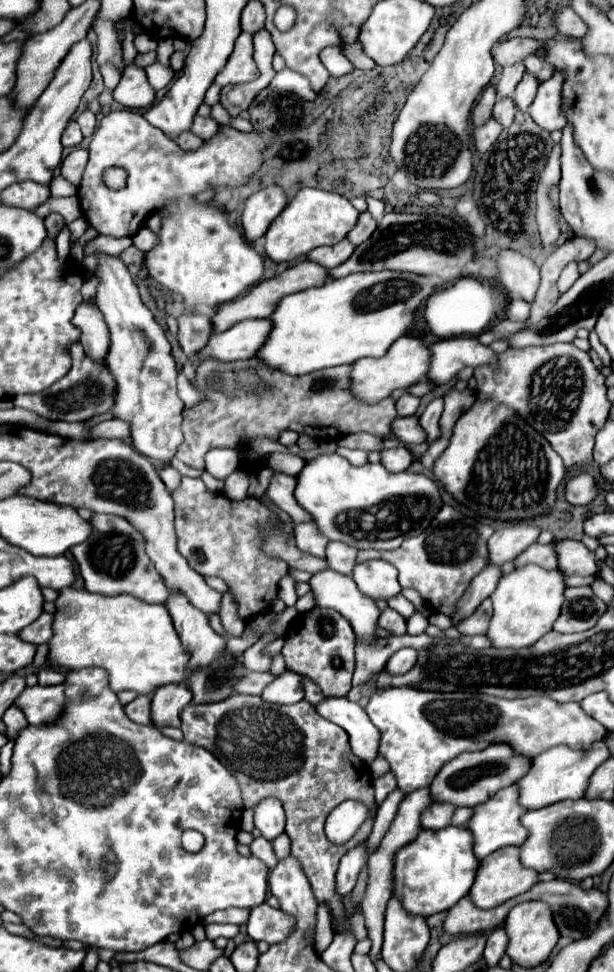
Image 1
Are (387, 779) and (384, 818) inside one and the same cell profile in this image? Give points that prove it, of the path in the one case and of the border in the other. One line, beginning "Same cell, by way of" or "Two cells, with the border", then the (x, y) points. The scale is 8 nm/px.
Two cells, with the border (377, 805), (382, 804), (382, 802), (384, 802), (384, 800), (388, 797), (388, 794), (390, 794), (390, 792), (393, 792), (397, 787)

